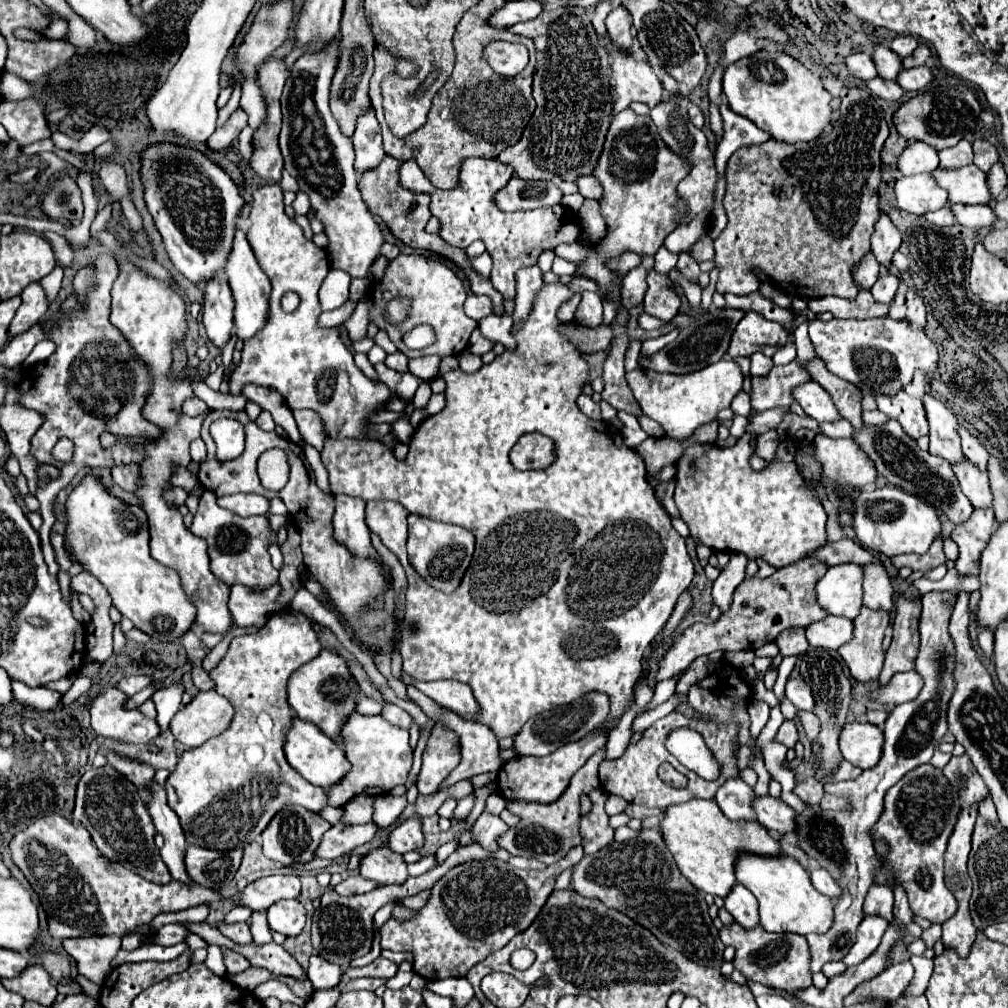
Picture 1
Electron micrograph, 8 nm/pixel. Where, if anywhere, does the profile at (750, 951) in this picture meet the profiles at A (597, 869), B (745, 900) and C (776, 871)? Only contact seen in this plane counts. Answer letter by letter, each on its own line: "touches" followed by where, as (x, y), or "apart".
A: touches (720, 938)
B: touches (743, 926)
C: touches (780, 932)

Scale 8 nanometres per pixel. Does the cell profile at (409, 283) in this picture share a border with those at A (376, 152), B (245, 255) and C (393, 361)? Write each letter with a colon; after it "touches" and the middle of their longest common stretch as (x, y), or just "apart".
A: apart
B: apart
C: touches (403, 353)

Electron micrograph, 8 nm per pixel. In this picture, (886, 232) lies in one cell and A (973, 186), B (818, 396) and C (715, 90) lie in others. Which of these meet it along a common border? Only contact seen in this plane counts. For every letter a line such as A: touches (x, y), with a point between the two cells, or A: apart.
A: apart
B: apart
C: apart

